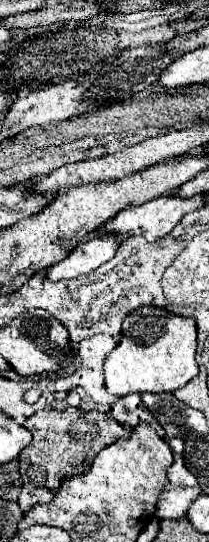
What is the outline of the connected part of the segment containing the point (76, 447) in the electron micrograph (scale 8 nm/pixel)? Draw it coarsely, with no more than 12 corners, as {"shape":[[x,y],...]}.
{"shape":[[37,411],[19,453],[23,513],[127,439],[113,417]]}

